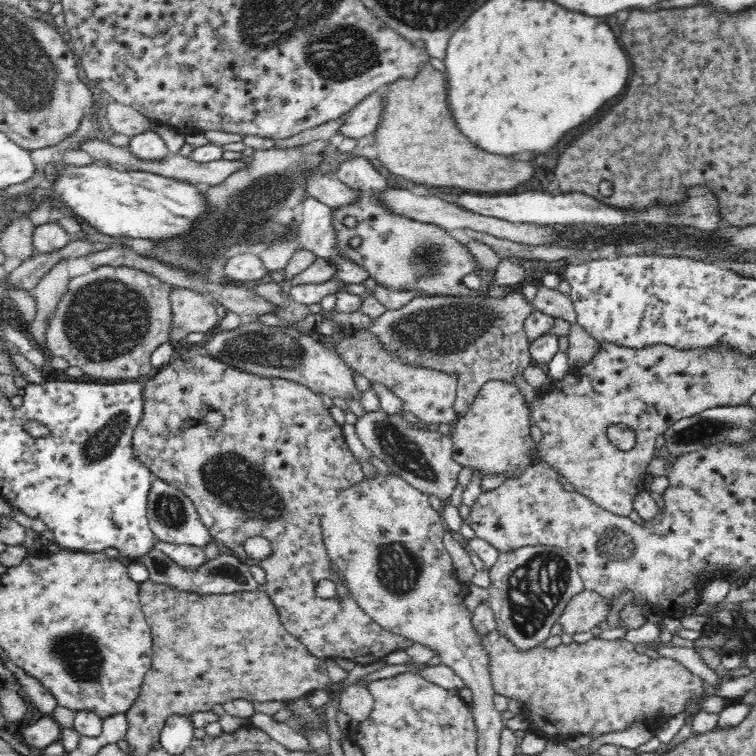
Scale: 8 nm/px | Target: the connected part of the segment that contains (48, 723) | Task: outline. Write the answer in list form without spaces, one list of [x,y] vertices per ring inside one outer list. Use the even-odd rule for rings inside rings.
[[[43,716],[36,720],[32,726],[22,726],[17,736],[20,741],[33,752],[46,748],[54,740],[61,738],[62,727],[51,716]]]

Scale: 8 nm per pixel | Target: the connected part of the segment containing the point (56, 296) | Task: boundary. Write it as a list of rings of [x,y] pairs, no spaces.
[[[60,258],[56,264],[39,280],[34,290],[28,293],[36,303],[36,312],[29,321],[29,331],[38,343],[44,343],[45,332],[48,330],[58,303],[68,292],[70,270],[68,258]]]

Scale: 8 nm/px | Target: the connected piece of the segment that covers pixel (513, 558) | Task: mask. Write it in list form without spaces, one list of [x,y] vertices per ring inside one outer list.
[[[525,546],[499,553],[488,569],[489,604],[495,613],[497,628],[523,648],[542,643],[559,620],[568,600],[583,590],[576,561],[570,553],[554,546]]]

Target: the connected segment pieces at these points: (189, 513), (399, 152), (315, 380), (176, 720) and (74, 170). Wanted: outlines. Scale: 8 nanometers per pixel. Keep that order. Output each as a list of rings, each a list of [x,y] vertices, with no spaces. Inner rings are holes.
[[[155,479],[150,489],[147,503],[147,518],[155,540],[176,547],[196,547],[204,550],[208,544],[215,542],[214,537],[204,526],[200,514],[192,500],[178,487],[168,485],[160,479]]]
[[[425,61],[416,64],[412,76],[400,76],[380,90],[380,112],[372,134],[367,137],[384,168],[398,176],[410,176],[408,180],[418,184],[460,186],[462,190],[478,192],[486,192],[486,184],[490,184],[490,192],[510,190],[530,178],[532,166],[526,162],[514,162],[506,156],[488,156],[488,152],[472,148],[472,144],[460,136],[460,131],[452,128],[452,120],[444,116],[444,84],[444,75]]]
[[[258,320],[239,322],[238,326],[232,327],[231,330],[214,326],[206,332],[202,344],[194,349],[196,353],[250,374],[295,380],[315,393],[321,391],[330,397],[337,394],[343,398],[347,395],[359,398],[360,392],[354,387],[350,366],[339,359],[334,350],[326,349],[313,336],[298,334],[296,330],[289,330],[284,326],[266,326]]]
[[[173,712],[166,718],[158,739],[164,750],[177,754],[195,738],[194,728],[192,716],[184,715],[182,712]]]
[[[93,160],[90,164],[58,164],[56,178],[50,184],[50,190],[58,200],[72,210],[74,216],[82,218],[104,235],[126,236],[133,239],[174,237],[184,233],[189,221],[200,213],[199,190],[185,181],[162,176],[148,170],[130,169],[108,164],[106,160]]]

